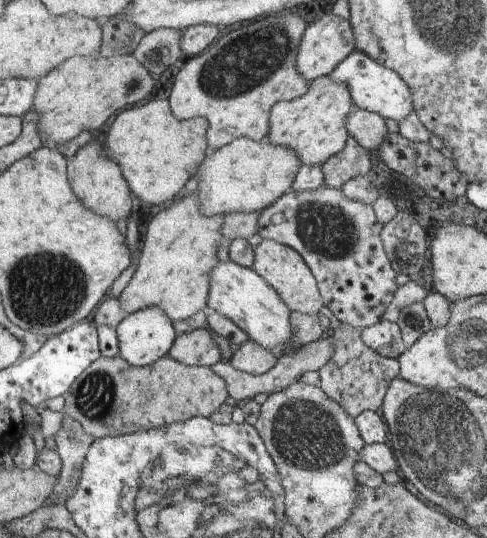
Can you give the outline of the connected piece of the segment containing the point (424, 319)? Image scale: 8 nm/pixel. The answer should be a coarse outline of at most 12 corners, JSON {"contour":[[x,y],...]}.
{"contour":[[424,302],[403,308],[398,324],[408,349],[432,330]]}

